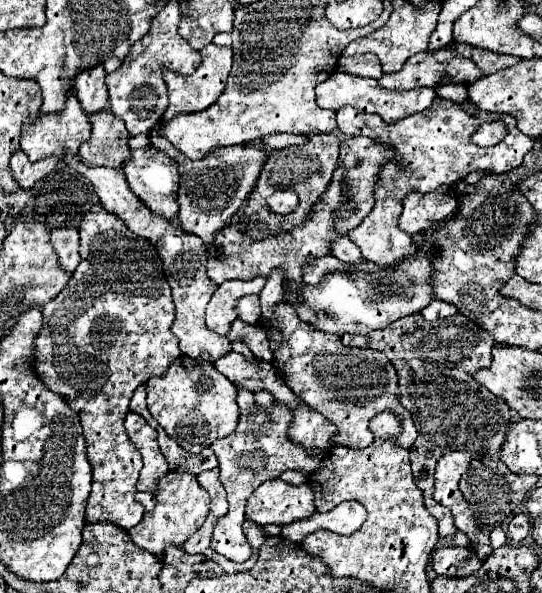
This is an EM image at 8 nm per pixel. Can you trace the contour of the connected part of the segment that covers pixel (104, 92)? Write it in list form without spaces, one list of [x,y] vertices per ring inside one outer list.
[[[102,64],[78,72],[74,76],[74,90],[86,114],[94,114],[108,106],[108,88],[106,88],[106,70]]]

